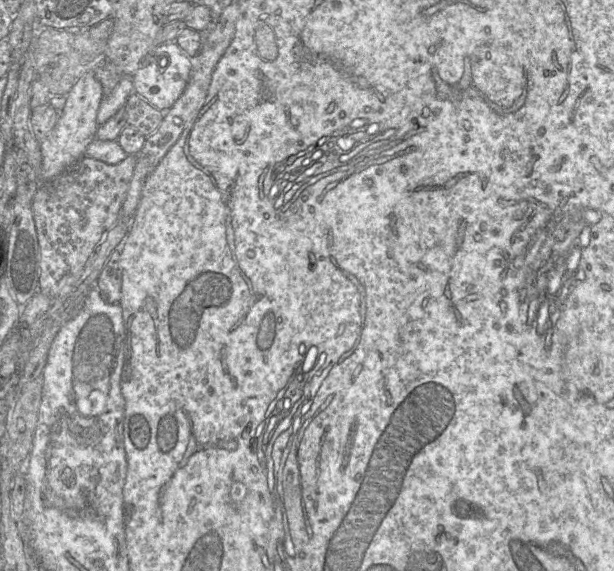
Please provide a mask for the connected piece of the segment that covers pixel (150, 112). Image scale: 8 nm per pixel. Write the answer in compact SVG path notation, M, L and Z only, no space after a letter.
M134 91L125 104L125 110L127 113L127 124L134 126L146 138L157 130L165 113Z

